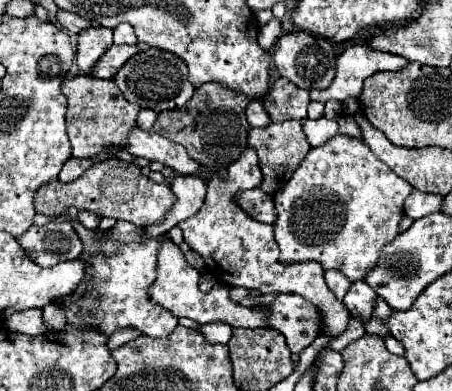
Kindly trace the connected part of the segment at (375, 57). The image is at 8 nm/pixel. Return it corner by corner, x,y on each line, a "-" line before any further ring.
351,45
337,57
335,79
331,85
323,91
311,91
311,99
321,103
335,99
343,103
347,97
359,97
365,77
377,71
399,71
405,65
405,57
371,51
365,45

